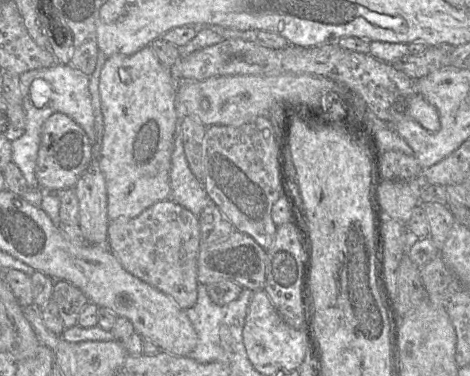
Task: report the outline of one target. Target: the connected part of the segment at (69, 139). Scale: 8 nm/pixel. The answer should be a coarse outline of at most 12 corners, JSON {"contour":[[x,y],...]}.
{"contour":[[63,113],[43,124],[36,177],[73,188],[91,162],[89,139]]}

